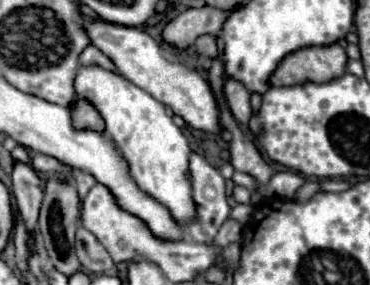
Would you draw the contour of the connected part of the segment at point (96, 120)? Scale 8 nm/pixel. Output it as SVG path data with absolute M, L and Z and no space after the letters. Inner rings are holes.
M87 102L71 104L71 112L75 112L75 124L79 124L79 128L99 128L99 132L105 132L103 120L95 112L95 108L91 108L91 104Z

